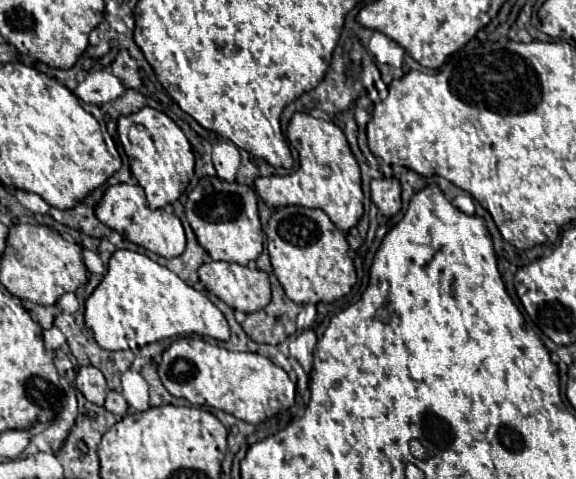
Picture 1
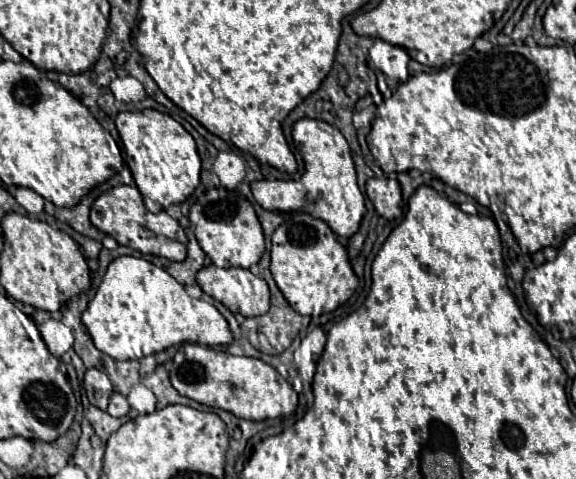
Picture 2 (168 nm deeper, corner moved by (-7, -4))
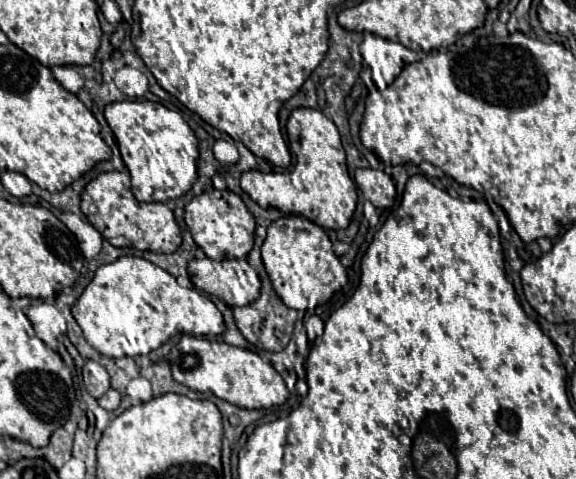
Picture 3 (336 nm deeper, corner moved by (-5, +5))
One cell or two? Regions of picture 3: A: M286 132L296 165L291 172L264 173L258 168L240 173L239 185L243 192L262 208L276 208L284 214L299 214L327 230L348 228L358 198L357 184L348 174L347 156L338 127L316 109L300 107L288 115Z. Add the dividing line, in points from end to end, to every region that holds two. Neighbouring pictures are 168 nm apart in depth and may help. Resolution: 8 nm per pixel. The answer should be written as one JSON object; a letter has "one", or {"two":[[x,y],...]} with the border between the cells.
{"A":"one"}

